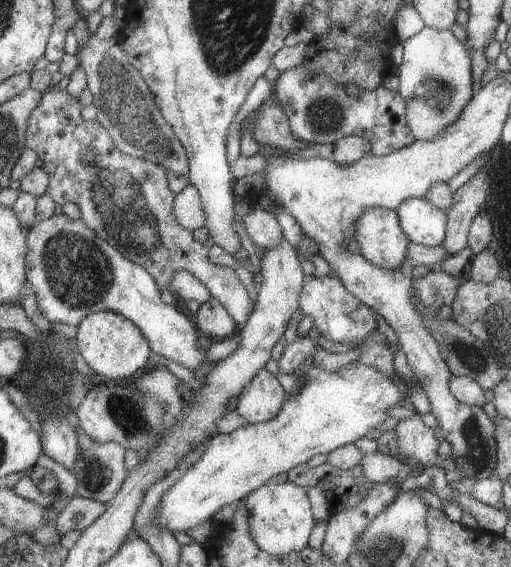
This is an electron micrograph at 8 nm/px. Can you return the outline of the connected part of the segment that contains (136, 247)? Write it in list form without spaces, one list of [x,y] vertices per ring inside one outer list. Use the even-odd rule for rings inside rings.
[[[51,88],[44,94],[41,105],[37,106],[29,120],[26,136],[27,147],[37,152],[38,158],[44,163],[49,164],[50,162],[56,166],[55,173],[50,176],[48,194],[61,207],[67,202],[75,203],[87,226],[95,230],[113,248],[120,250],[125,258],[143,265],[155,278],[160,288],[169,286],[171,276],[177,270],[185,270],[193,274],[199,283],[207,288],[210,297],[215,298],[224,306],[229,316],[236,322],[236,326],[242,327],[247,321],[249,313],[252,312],[254,303],[248,298],[247,291],[237,279],[232,268],[209,264],[205,246],[201,242],[195,242],[191,231],[185,230],[176,221],[176,216],[173,216],[172,212],[173,194],[169,192],[168,172],[153,162],[121,152],[101,122],[97,119],[85,120],[78,115],[81,107],[77,101],[72,101],[67,97],[64,90],[59,92],[59,90]],[[87,150],[93,150],[97,154],[93,164],[83,164],[83,152],[87,152]]]

